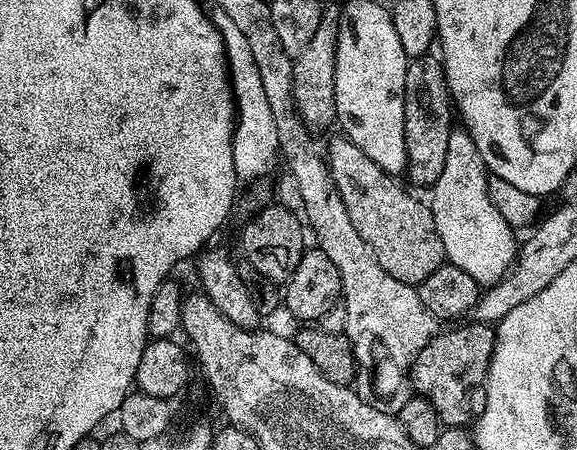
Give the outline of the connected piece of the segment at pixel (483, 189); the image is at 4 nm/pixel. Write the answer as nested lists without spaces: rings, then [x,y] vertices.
[[[463,127],[454,128],[447,139],[447,159],[443,159],[443,171],[431,187],[435,231],[443,243],[445,261],[471,275],[482,287],[495,285],[505,278],[513,267],[519,252],[519,237],[509,221],[495,211],[489,194],[489,177],[475,147],[475,139]]]

